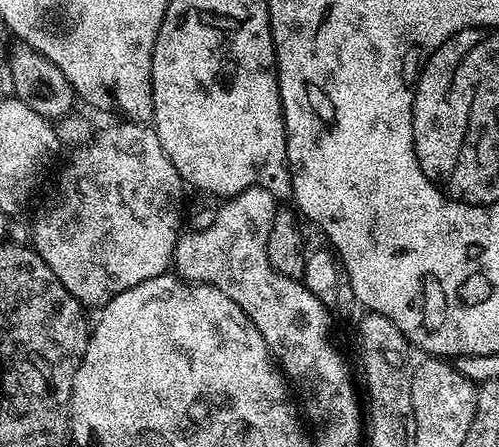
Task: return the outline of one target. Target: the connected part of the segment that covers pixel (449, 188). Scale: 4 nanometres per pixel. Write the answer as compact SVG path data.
M462 30L449 38L445 48L427 60L414 88L412 104L416 160L433 186L452 202L466 203L466 33Z

